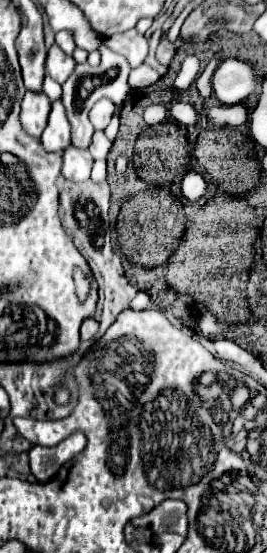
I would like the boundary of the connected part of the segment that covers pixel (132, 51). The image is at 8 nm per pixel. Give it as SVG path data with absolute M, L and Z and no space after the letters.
M137 29L114 34L113 37L105 39L105 45L109 49L117 51L119 55L123 55L133 67L139 67L149 53L149 43L147 43L145 35L137 33Z

